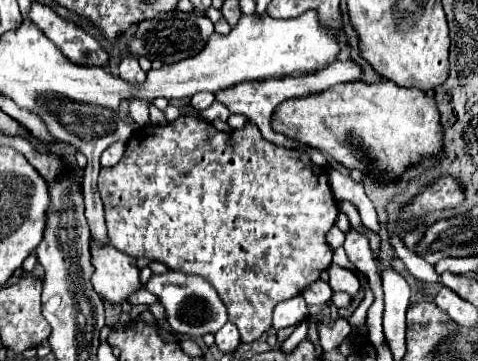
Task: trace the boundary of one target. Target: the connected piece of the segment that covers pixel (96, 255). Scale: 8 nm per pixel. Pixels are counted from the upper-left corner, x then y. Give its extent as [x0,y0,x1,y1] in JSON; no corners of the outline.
[91,240,143,304]

